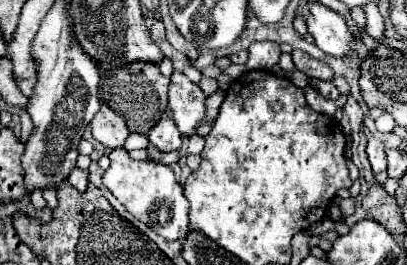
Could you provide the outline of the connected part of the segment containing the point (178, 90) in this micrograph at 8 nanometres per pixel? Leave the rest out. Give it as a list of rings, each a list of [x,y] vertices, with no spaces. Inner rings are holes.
[[[174,72],[170,78],[168,106],[174,112],[174,124],[186,136],[196,132],[198,122],[204,118],[204,92],[198,84],[190,82],[182,72]]]

